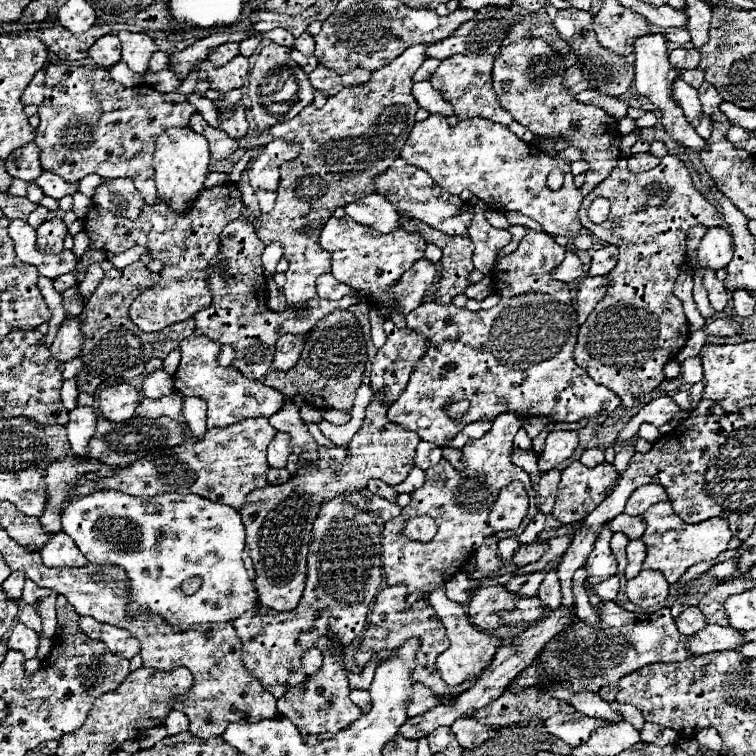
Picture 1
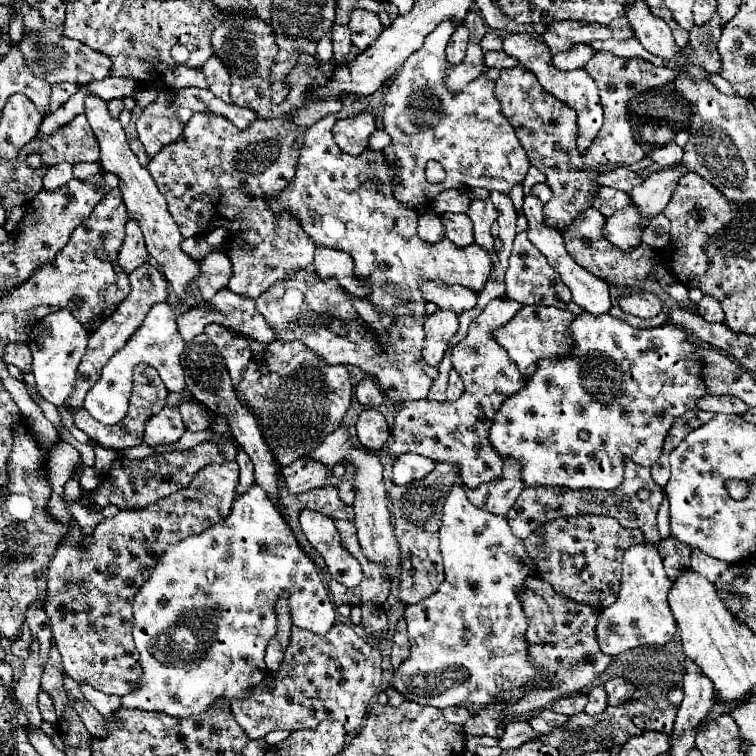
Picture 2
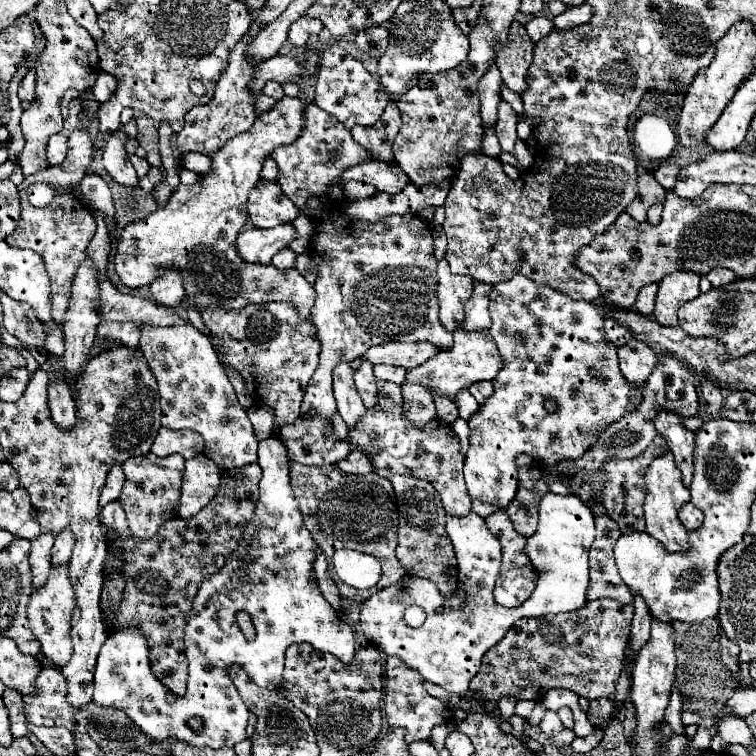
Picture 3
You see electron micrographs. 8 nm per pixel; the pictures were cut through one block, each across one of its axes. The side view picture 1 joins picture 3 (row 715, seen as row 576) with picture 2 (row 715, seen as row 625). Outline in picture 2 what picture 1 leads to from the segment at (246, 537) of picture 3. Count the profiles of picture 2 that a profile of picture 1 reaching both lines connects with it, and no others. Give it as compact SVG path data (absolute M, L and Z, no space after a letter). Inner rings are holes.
M252 484L246 494L234 500L228 518L198 536L168 546L148 582L138 590L132 603L132 637L140 652L142 682L138 692L122 698L122 708L156 710L174 718L190 718L204 714L220 698L228 704L234 698L248 698L254 686L266 676L264 650L276 634L274 602L282 592L290 592L288 604L294 626L314 634L326 634L336 624L334 606L314 560L300 548L296 534L262 486Z

